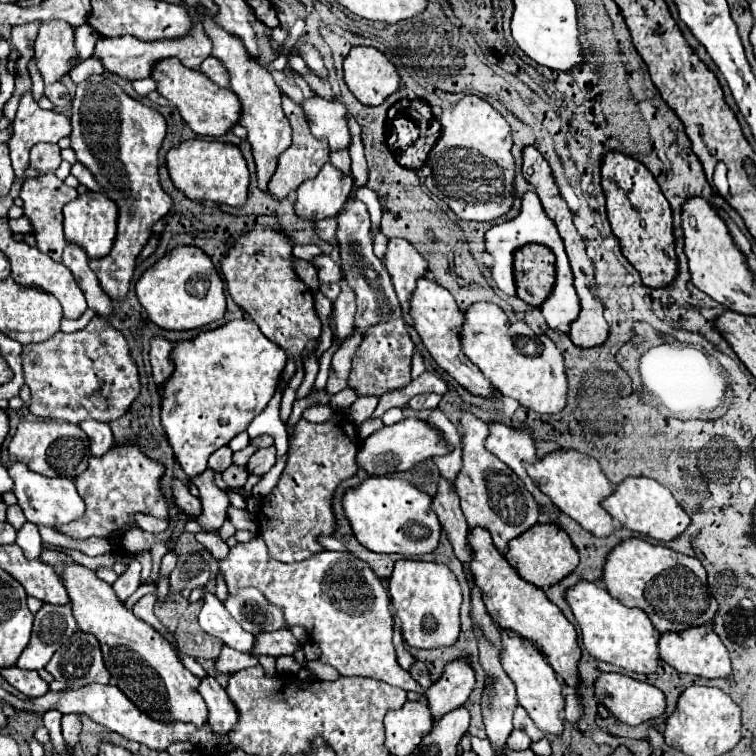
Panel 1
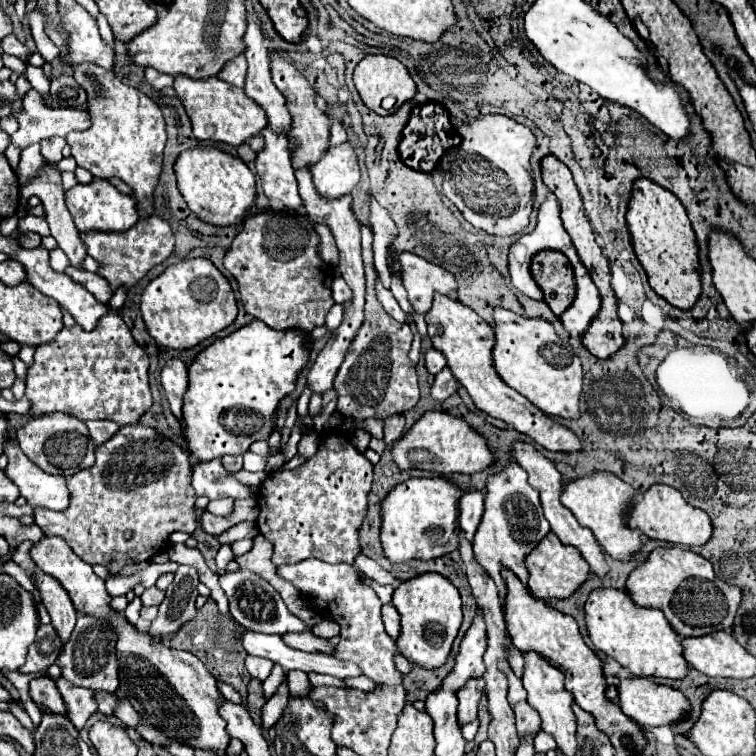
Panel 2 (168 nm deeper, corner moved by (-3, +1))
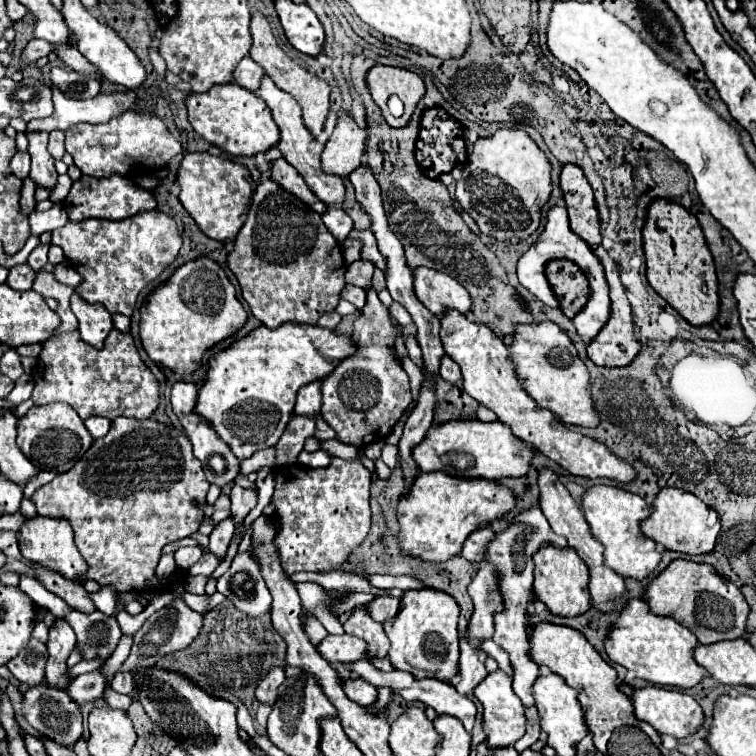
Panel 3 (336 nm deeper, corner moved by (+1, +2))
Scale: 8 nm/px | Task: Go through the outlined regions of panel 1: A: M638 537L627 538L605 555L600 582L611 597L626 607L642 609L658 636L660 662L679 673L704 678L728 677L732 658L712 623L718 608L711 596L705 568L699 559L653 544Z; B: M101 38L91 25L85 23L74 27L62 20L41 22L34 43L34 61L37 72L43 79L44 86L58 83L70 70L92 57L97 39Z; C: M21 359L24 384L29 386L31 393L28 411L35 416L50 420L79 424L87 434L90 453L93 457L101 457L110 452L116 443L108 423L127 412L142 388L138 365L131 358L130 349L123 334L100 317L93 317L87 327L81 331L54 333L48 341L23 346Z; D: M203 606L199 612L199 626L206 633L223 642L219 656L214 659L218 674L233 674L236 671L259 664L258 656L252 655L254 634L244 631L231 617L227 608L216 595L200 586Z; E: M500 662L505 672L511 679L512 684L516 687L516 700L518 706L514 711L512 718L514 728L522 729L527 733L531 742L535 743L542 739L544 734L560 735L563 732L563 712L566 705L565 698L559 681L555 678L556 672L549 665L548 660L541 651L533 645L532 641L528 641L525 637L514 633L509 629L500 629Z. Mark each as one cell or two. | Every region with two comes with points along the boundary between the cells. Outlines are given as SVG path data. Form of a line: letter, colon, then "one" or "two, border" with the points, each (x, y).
A: two, border (711, 625), (700, 624), (678, 631), (669, 630), (659, 634)
B: two, border (74, 28), (73, 45), (76, 56), (69, 63), (70, 69)
C: two, border (77, 423), (82, 420), (94, 419), (101, 420), (107, 424)
D: two, border (224, 644), (243, 652), (249, 652)
E: two, border (518, 706), (526, 712), (532, 722), (544, 733)

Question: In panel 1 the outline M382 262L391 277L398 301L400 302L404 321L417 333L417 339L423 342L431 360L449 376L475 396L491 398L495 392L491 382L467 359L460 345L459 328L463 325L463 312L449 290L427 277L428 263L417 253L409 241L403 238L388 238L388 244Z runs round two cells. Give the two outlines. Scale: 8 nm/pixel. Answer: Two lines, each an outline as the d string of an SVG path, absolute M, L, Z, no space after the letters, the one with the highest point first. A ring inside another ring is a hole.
M388 238L382 262L387 268L400 302L403 311L402 318L406 325L411 327L409 296L415 290L416 280L426 275L428 263L417 253L415 247L403 238Z
M419 277L416 280L415 290L409 296L409 316L412 319L411 330L417 333L417 339L423 342L429 352L431 360L445 371L449 376L462 385L475 396L491 398L495 392L491 382L483 376L483 373L467 359L460 345L459 328L463 325L463 312L460 311L457 302L449 290L427 277Z

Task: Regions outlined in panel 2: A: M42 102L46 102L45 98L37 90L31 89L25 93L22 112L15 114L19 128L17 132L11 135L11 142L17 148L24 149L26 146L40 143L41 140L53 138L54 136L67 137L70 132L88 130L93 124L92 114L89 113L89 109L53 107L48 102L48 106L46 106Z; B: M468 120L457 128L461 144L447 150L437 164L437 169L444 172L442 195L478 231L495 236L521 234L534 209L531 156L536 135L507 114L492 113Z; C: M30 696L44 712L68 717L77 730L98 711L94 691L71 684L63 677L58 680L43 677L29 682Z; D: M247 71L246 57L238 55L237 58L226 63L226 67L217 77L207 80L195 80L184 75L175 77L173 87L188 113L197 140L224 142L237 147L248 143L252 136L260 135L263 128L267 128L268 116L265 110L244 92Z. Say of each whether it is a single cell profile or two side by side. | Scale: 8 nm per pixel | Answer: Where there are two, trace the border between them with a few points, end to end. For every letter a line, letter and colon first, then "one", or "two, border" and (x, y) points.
A: one
B: one
C: two, border (55, 680), (55, 685), (66, 706), (67, 716)
D: two, border (217, 77), (230, 83), (243, 87)

